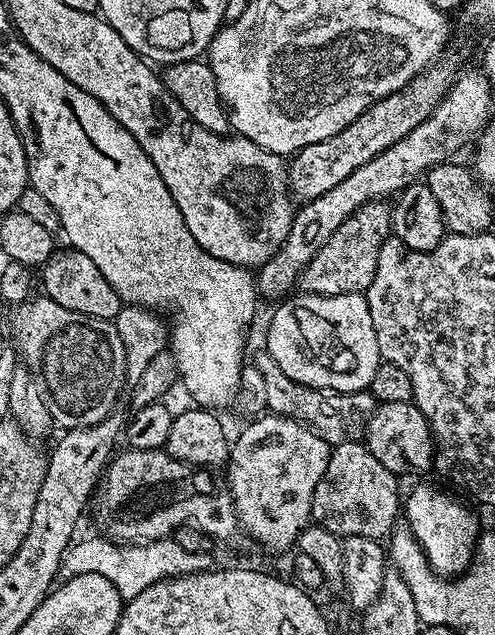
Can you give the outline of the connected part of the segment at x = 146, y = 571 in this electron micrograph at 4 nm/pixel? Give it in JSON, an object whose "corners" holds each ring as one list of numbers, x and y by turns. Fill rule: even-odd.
{"corners":[[106,537,99,539,83,539,72,542,66,553,63,554,64,576,70,577,81,573,101,573,101,577,109,577,121,593,124,601,137,597,137,593,145,593,149,585,162,579,176,579,182,575,192,575,198,571,208,570,209,563,203,555,182,547,175,537,154,539,148,543,125,543,120,545],[80,542,80,543,79,543]]}

